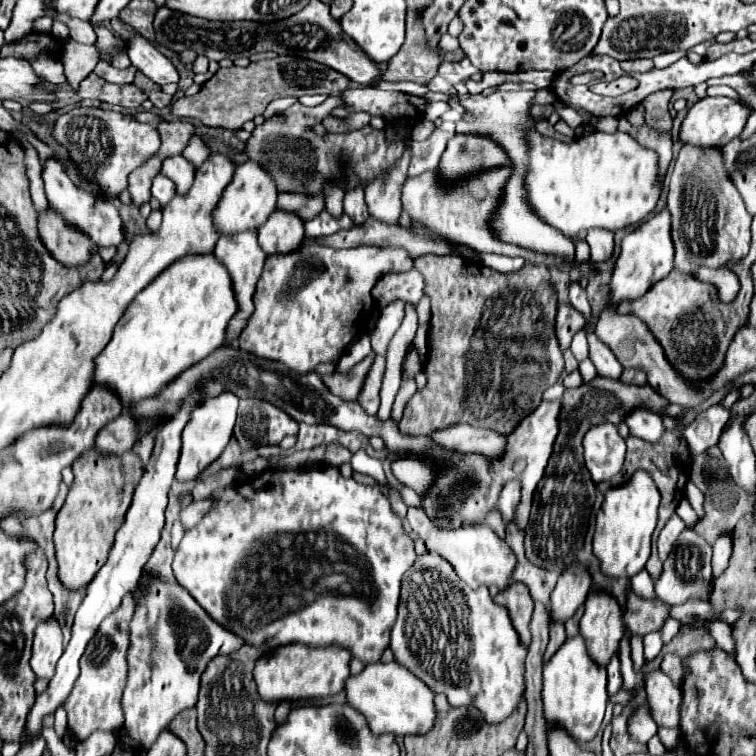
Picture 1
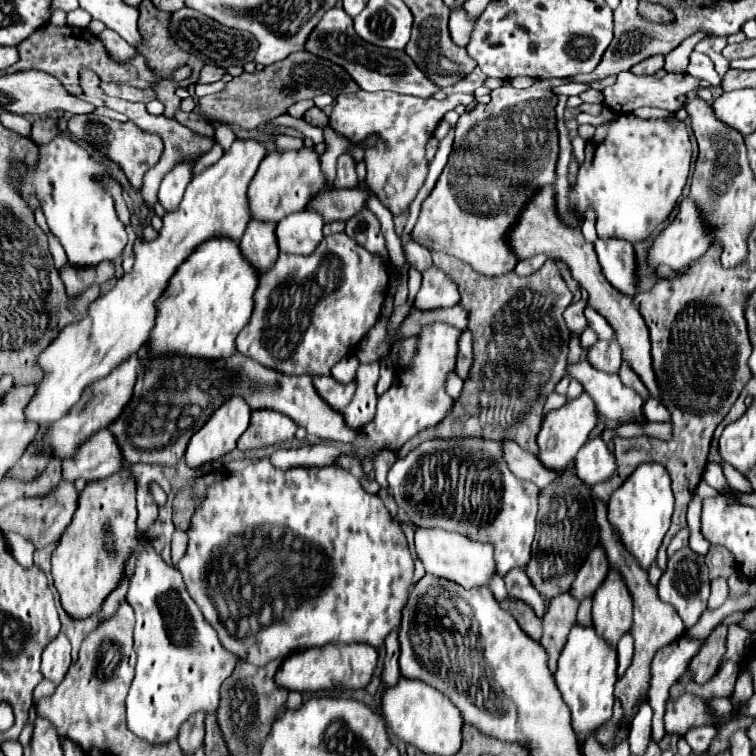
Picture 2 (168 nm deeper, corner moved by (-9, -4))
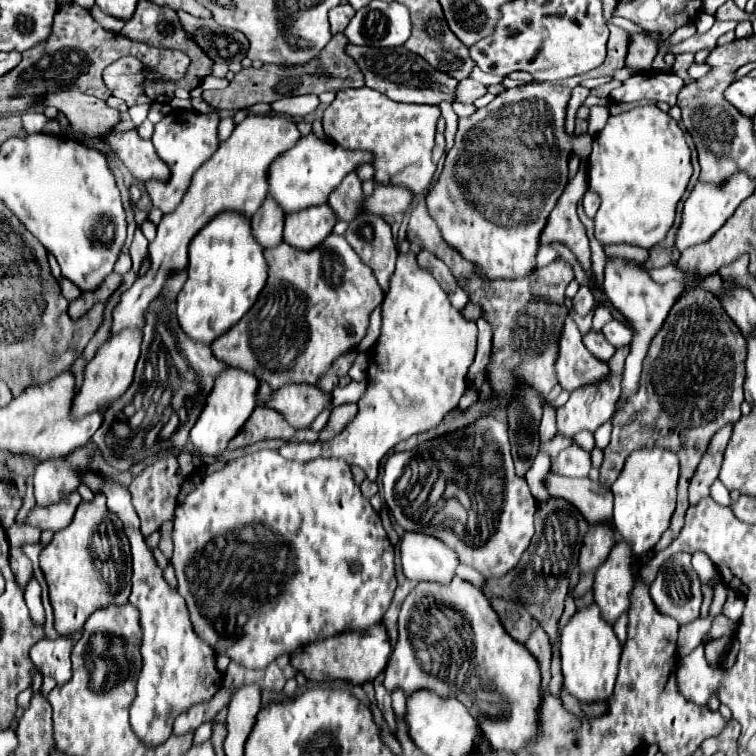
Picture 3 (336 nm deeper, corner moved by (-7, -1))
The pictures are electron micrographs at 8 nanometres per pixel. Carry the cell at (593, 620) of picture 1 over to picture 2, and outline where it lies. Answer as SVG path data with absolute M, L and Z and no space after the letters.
M611 568L603 584L593 594L593 628L611 646L631 628L633 600L619 570Z

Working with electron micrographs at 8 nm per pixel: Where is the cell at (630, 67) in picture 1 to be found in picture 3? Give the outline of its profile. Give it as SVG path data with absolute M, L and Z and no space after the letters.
M631 33L631 35L633 35L633 39L631 39L631 45L629 45L627 59L625 59L625 63L627 63L625 67L633 69L637 73L651 69L651 63L657 57L659 45L645 35L639 35L639 33Z

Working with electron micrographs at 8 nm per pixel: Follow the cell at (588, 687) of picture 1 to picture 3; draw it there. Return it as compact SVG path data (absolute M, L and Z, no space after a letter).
M591 603L589 607L577 609L569 619L561 635L561 657L563 657L563 687L577 697L581 703L607 701L615 687L617 665L621 657L621 645L599 613L599 607Z

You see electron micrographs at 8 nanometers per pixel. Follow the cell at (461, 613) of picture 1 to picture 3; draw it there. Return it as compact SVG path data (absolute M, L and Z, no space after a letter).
M455 579L451 585L419 583L407 595L399 615L403 617L405 613L423 623L429 609L421 613L421 607L427 607L427 601L437 601L455 609L467 619L467 627L451 629L445 625L445 633L427 633L421 627L413 629L415 621L399 621L399 641L387 663L383 685L389 691L401 687L405 693L431 689L439 695L453 695L477 719L481 733L485 733L485 739L493 749L517 753L521 747L529 747L539 735L537 717L543 699L541 669L537 659L533 659L533 653L511 639L501 627L485 593L467 581Z

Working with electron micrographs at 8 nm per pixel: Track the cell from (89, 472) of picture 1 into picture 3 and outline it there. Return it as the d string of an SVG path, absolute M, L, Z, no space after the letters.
M105 495L81 501L71 525L53 535L39 561L49 585L51 605L55 609L55 627L61 635L81 629L87 617L101 607L127 603L132 586L129 539L123 531L123 523L107 509Z

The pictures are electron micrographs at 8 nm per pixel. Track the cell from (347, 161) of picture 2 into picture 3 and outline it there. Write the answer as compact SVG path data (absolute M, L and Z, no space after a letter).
M347 175L335 191L329 195L327 205L333 209L337 219L341 221L351 221L357 213L361 213L361 203L363 201L363 191L361 191L361 181L357 175Z

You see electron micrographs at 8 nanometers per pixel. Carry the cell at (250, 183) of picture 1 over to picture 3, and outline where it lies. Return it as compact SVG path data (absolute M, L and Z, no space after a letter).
M311 133L307 137L301 137L295 143L295 147L291 147L289 151L285 151L277 159L273 159L273 163L269 165L269 175L267 175L269 195L273 199L277 199L277 205L285 213L323 205L327 201L327 195L341 183L341 179L347 173L355 171L355 167L363 161L371 163L371 153L349 151L349 149L343 149L343 147L331 143L329 139L317 139Z

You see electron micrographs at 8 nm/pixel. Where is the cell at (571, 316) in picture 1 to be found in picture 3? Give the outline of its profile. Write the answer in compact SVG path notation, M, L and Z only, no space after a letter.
M581 285L577 295L573 297L573 311L581 317L585 317L587 313L591 313L591 309L595 307L595 297L589 289L589 285Z

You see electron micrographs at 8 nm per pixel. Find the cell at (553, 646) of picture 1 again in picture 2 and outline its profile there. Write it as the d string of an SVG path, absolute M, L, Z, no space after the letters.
M565 592L549 602L549 608L543 616L543 636L541 636L539 644L549 654L551 672L557 670L557 658L567 642L567 634L569 634L571 626L575 624L577 608L579 608L579 600Z

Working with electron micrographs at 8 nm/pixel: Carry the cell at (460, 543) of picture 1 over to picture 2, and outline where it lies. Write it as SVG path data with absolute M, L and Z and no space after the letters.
M419 528L415 530L415 554L423 562L427 574L451 580L463 588L473 588L487 584L495 574L493 546L483 542L473 542L471 538L439 528Z

